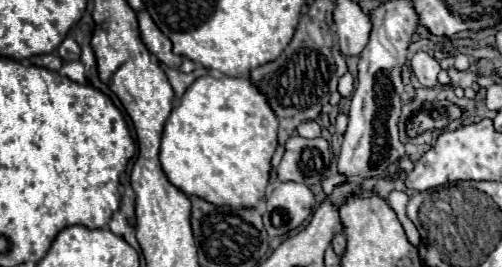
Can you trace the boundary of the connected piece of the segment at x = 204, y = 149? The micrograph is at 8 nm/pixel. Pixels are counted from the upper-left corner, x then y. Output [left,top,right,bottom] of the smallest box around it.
[160,77,278,207]

